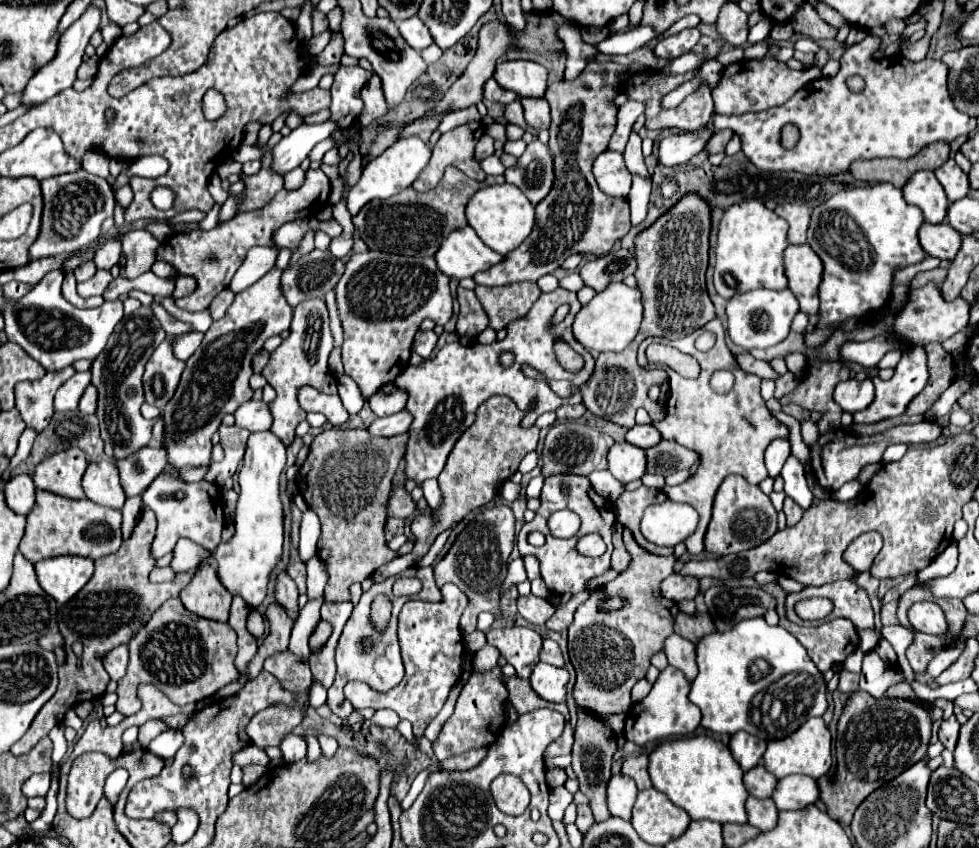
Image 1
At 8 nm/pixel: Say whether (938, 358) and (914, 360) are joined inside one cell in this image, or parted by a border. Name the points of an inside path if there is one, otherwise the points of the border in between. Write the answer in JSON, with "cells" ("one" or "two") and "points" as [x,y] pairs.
{"cells":"two","points":[[905,413],[911,400],[916,398],[921,392],[924,392],[929,383],[928,360],[924,347]]}

